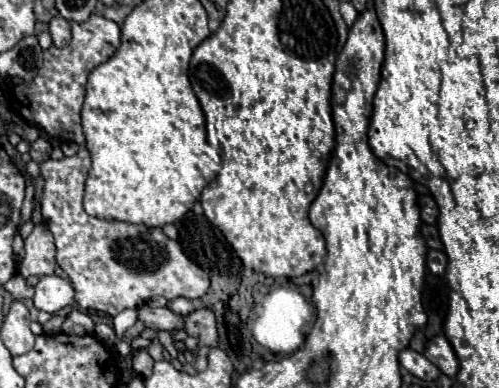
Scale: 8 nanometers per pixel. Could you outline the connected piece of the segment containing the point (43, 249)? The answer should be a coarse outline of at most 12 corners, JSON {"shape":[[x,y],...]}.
{"shape":[[37,224],[25,240],[19,274],[55,274],[53,234]]}

